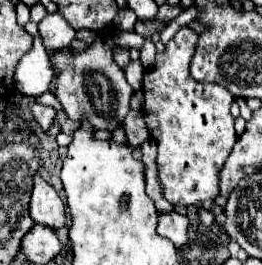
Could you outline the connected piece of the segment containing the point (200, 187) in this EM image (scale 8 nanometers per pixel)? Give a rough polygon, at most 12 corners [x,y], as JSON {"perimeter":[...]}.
{"perimeter":[[179,28],[143,76],[171,204],[219,196],[235,96],[189,74]]}

